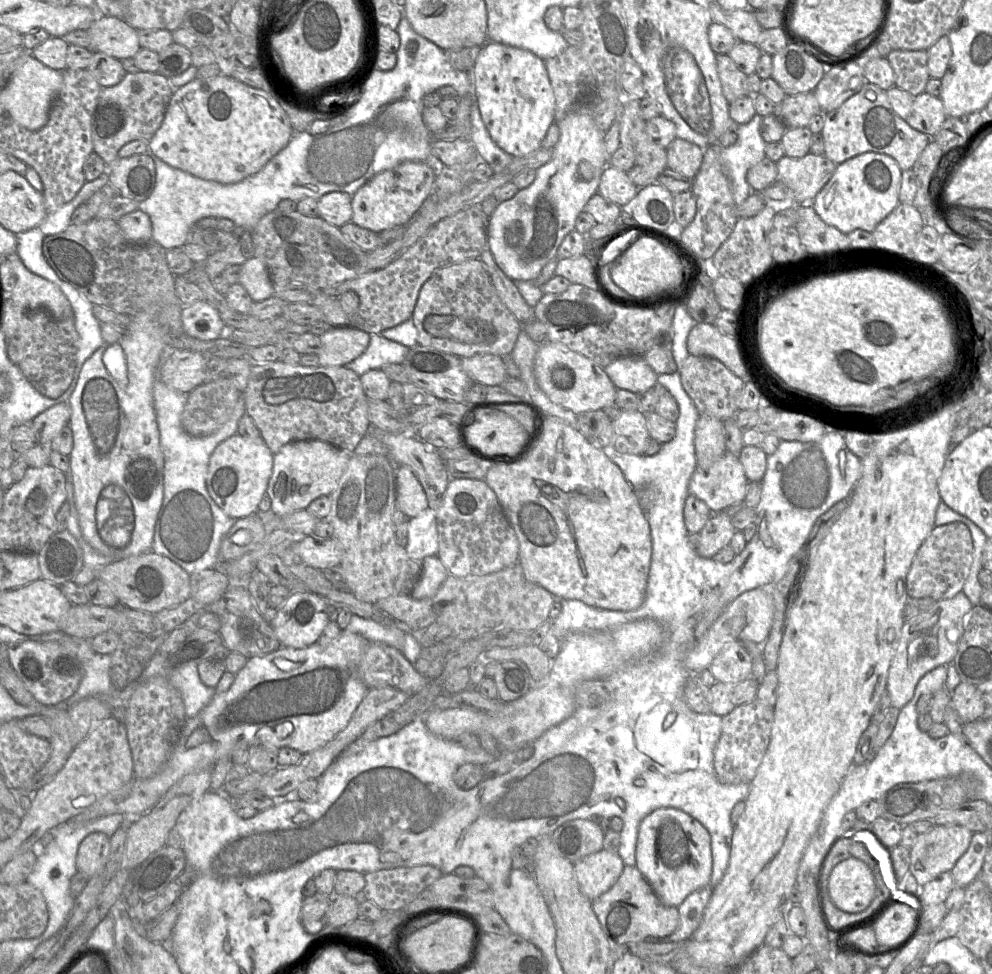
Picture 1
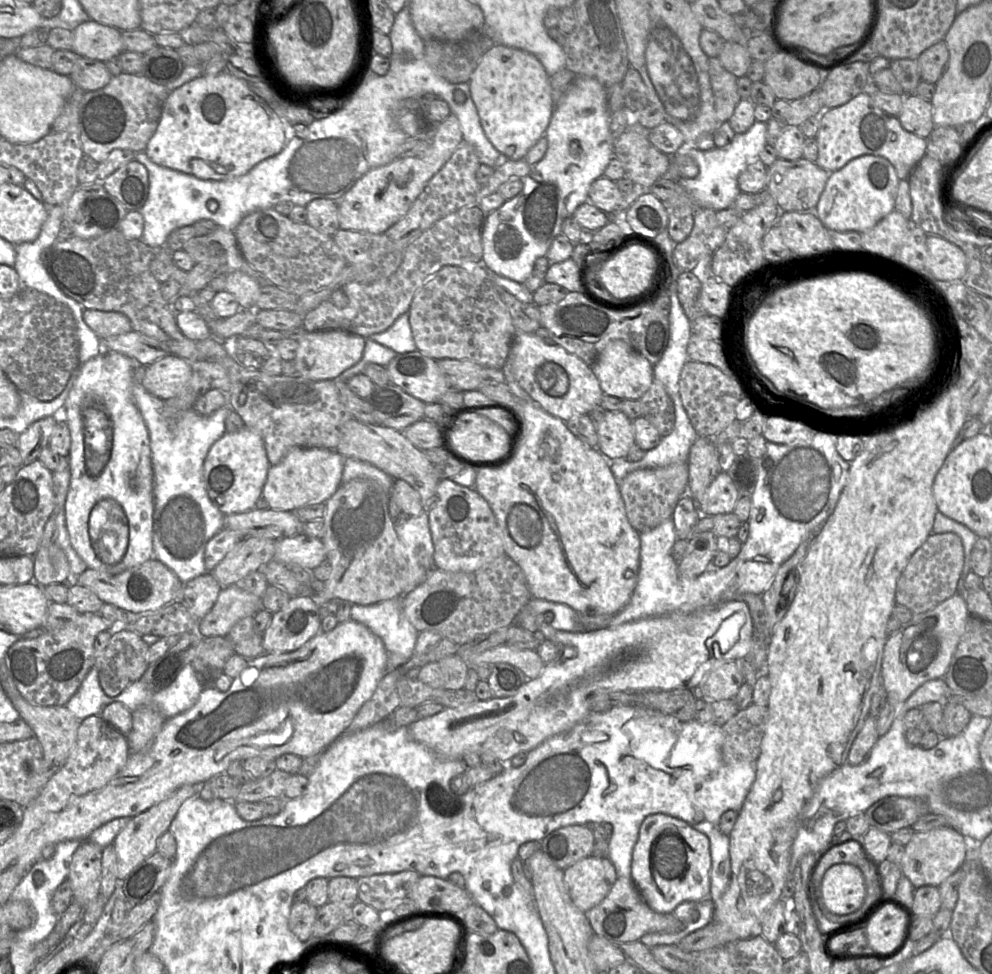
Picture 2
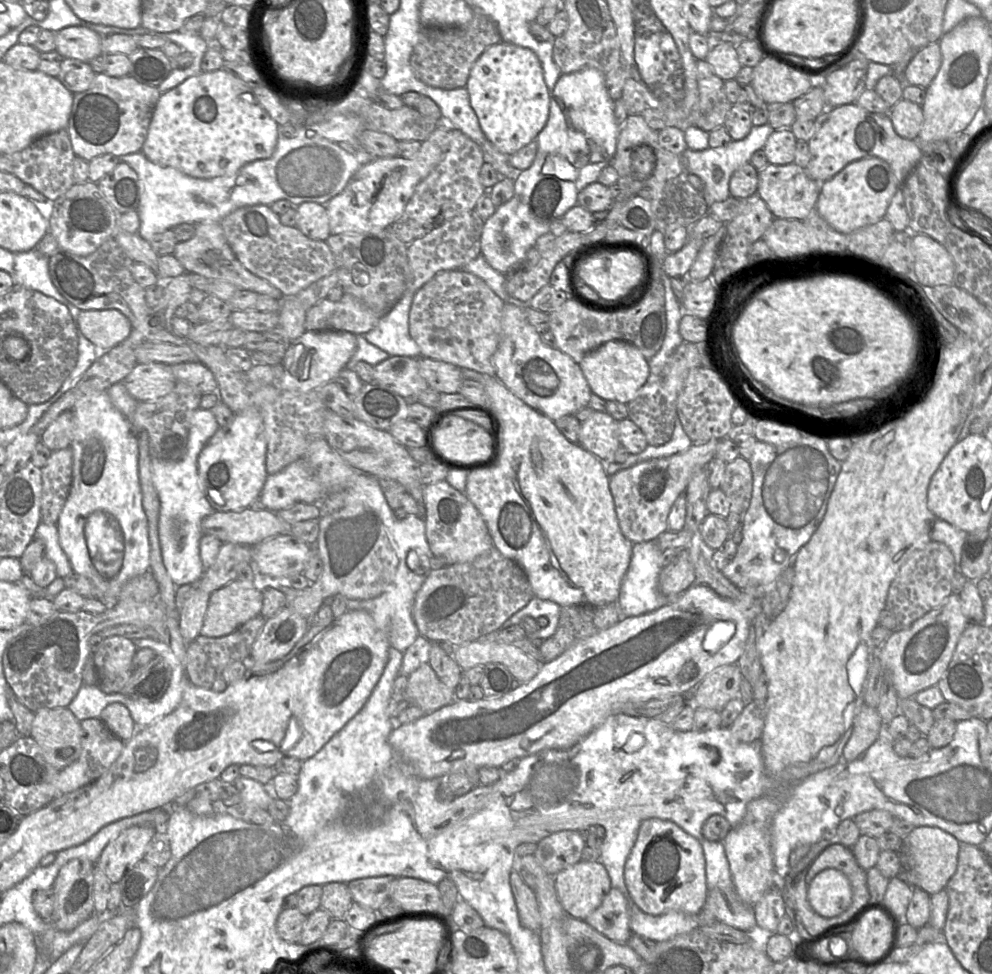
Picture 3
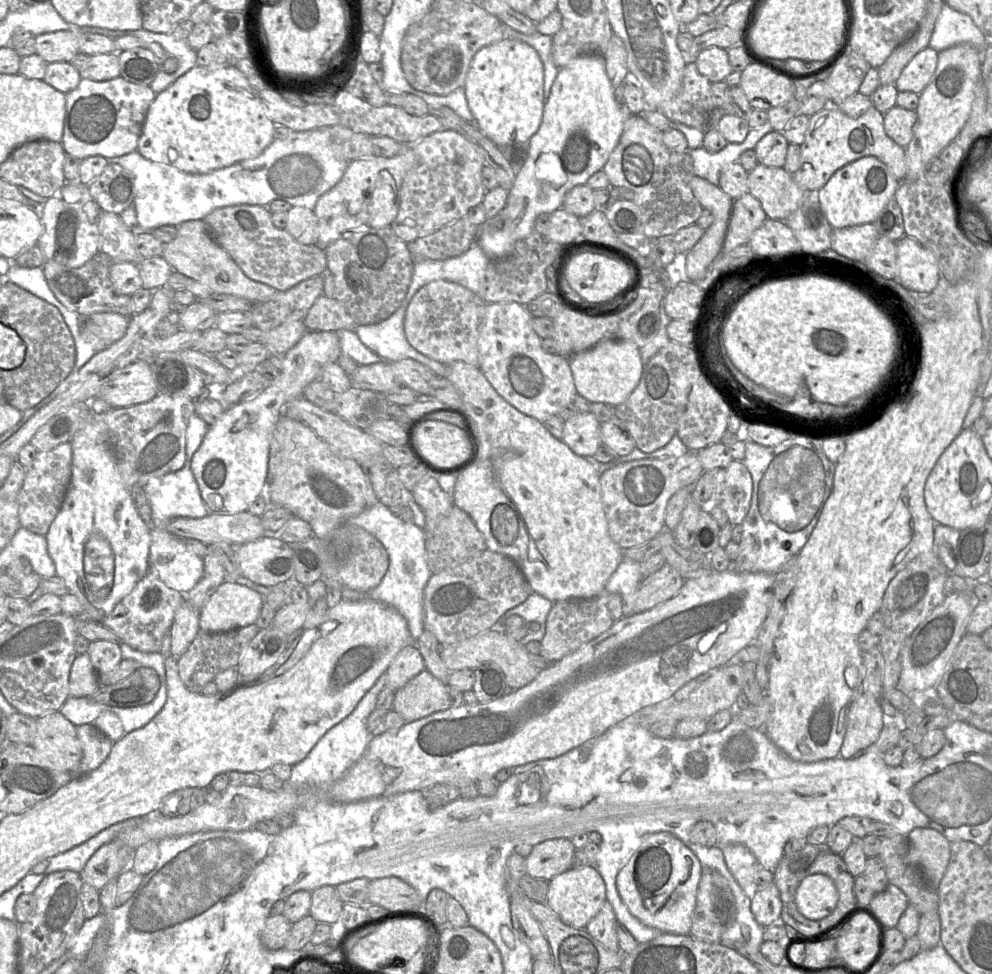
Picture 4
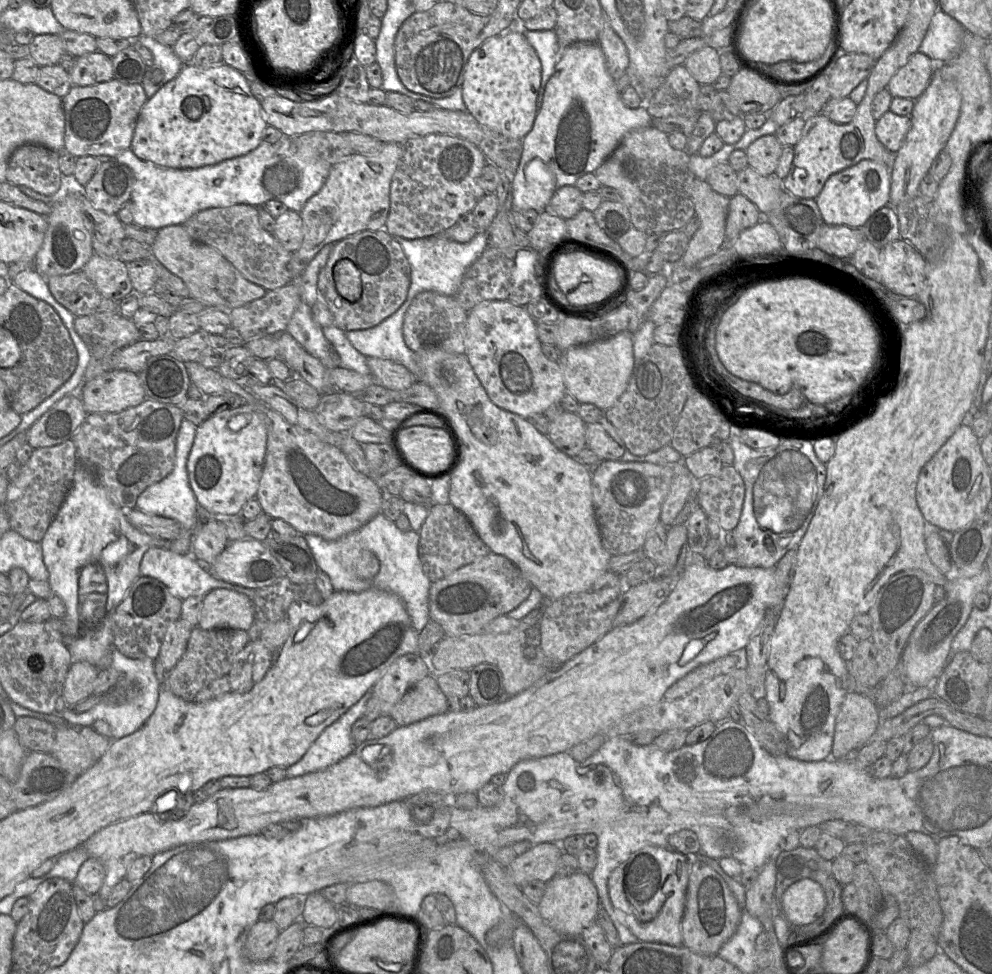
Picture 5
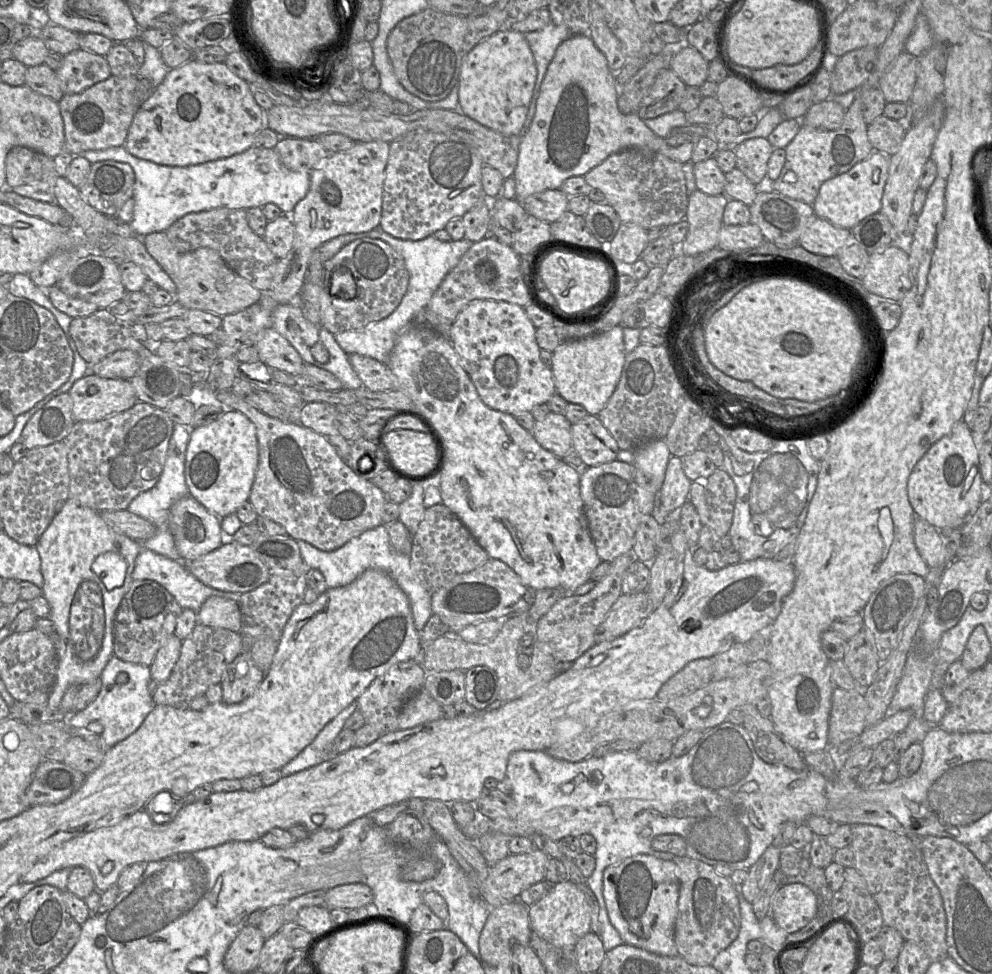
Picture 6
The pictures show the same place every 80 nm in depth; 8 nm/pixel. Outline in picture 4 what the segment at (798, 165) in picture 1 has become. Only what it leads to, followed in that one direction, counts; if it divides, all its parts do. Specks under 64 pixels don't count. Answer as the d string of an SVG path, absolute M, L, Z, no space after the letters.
M760 164L749 172L748 187L769 220L785 221L809 196L783 168Z

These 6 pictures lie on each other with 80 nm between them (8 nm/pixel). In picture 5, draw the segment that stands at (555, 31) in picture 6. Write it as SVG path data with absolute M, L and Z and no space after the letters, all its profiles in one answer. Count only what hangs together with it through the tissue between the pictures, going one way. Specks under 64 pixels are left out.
M523 30L523 35L535 49L542 66L542 78L537 98L537 112L541 107L548 80L552 76L560 55L560 45L555 30Z

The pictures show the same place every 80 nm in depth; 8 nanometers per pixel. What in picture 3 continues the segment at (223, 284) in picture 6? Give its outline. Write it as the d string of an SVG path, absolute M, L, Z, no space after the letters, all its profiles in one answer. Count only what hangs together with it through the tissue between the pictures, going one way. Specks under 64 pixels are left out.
M190 223L196 224L196 232L193 238L185 242L179 242L173 252L176 259L185 268L186 273L198 274L206 278L217 279L221 281L226 281L234 285L238 290L247 290L251 292L256 292L259 294L264 294L275 299L280 299L283 294L279 289L271 285L264 279L257 277L248 271L236 258L231 247L229 246L224 231L220 226L220 223Z

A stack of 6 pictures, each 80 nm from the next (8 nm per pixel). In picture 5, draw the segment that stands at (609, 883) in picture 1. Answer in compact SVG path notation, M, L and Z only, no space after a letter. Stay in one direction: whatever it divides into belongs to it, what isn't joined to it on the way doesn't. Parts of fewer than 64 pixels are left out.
M578 871L569 876L555 877L547 883L546 892L537 906L543 919L560 933L581 935L595 921L600 900L590 875Z

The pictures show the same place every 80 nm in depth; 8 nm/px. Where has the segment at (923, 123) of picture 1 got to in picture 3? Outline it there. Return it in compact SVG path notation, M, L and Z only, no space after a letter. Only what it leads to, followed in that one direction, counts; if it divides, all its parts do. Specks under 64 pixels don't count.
M902 98L891 108L889 117L895 132L900 137L917 140L924 120L920 105Z

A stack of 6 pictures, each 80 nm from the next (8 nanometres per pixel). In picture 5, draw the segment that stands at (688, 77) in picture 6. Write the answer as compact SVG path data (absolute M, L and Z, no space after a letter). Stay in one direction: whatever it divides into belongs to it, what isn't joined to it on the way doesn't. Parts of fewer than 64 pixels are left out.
M709 46L692 53L683 65L700 85L712 84L722 75L719 51Z

